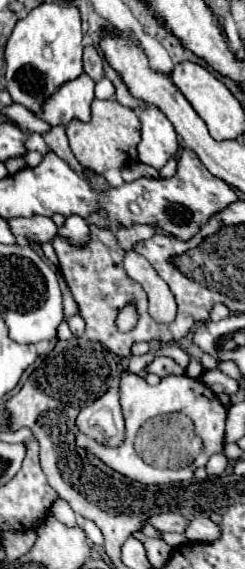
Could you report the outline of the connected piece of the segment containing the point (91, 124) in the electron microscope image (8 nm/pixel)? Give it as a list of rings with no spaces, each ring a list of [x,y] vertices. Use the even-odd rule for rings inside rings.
[[[93,100],[91,112],[93,116],[87,124],[73,120],[65,128],[77,162],[95,174],[105,174],[111,168],[123,168],[129,162],[137,162],[135,148],[141,140],[141,124],[135,112],[121,106],[117,100]]]

